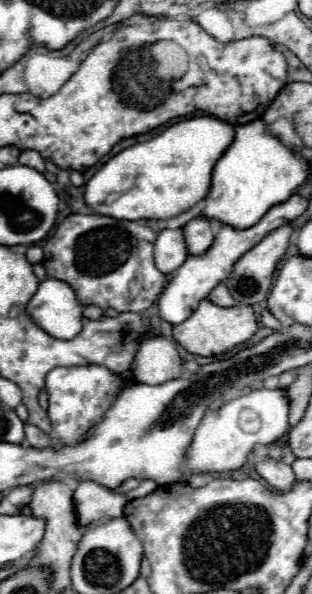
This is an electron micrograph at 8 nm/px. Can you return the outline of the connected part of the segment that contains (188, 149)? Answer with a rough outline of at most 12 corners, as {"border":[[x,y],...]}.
{"border":[[178,121],[104,163],[94,213],[176,217],[206,197],[234,127]]}

